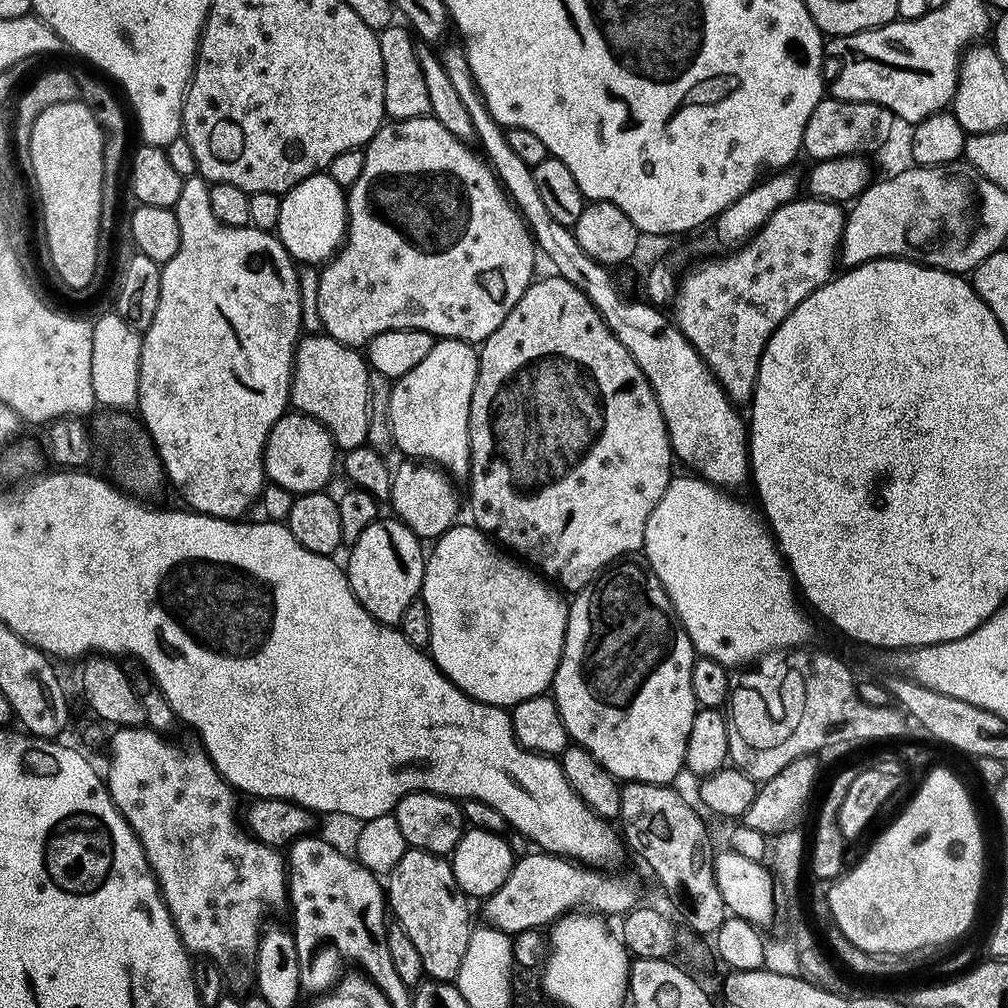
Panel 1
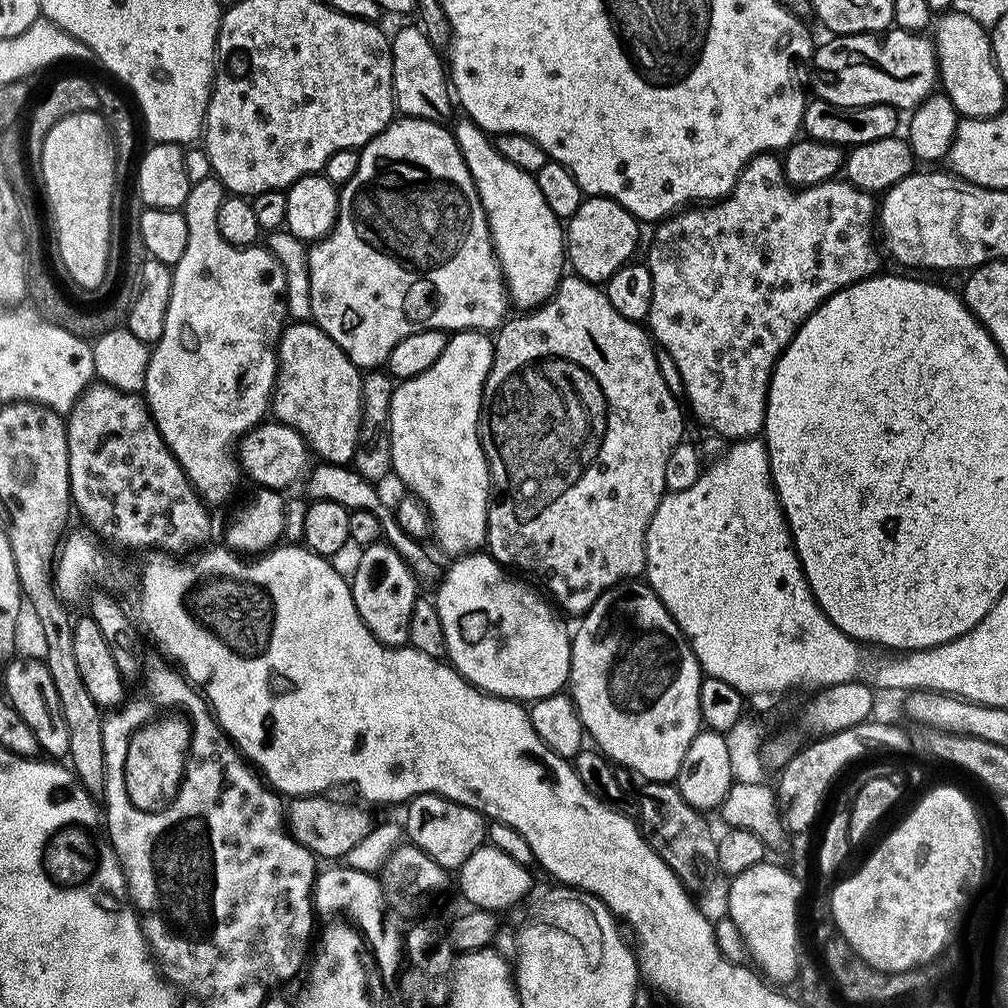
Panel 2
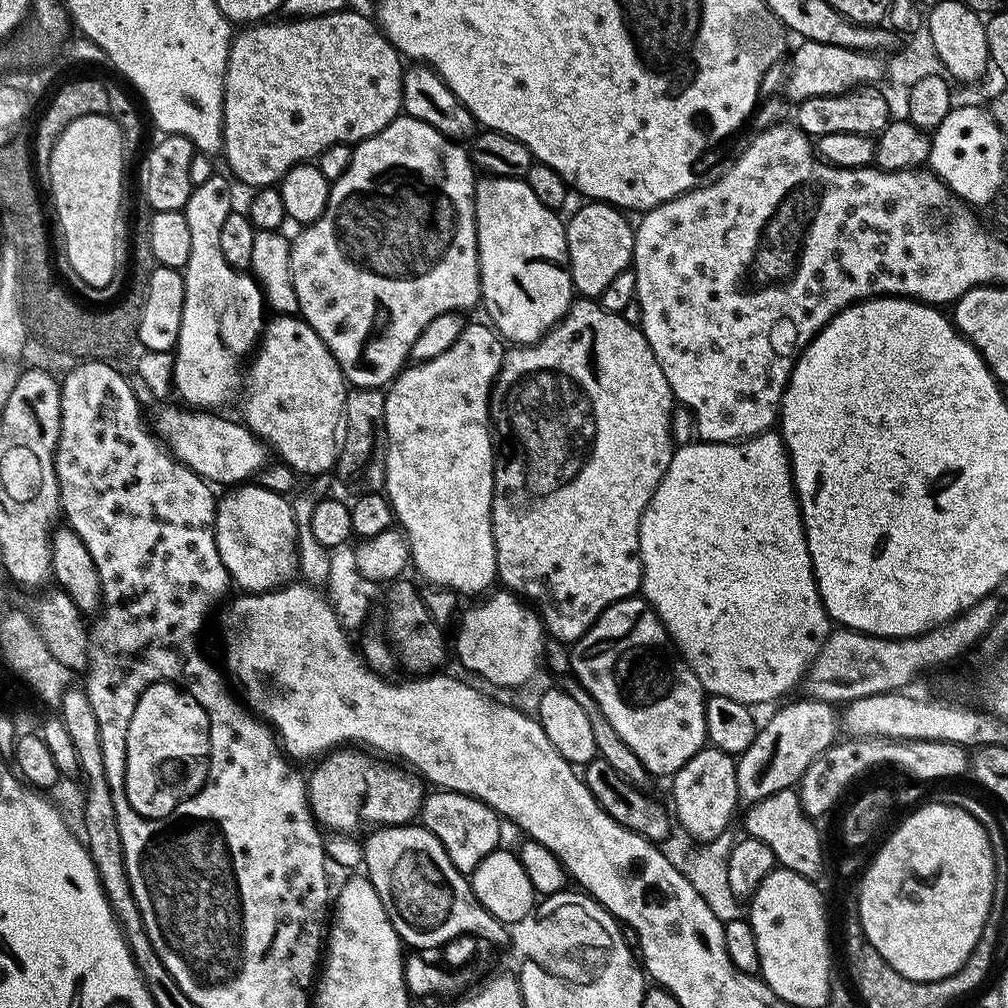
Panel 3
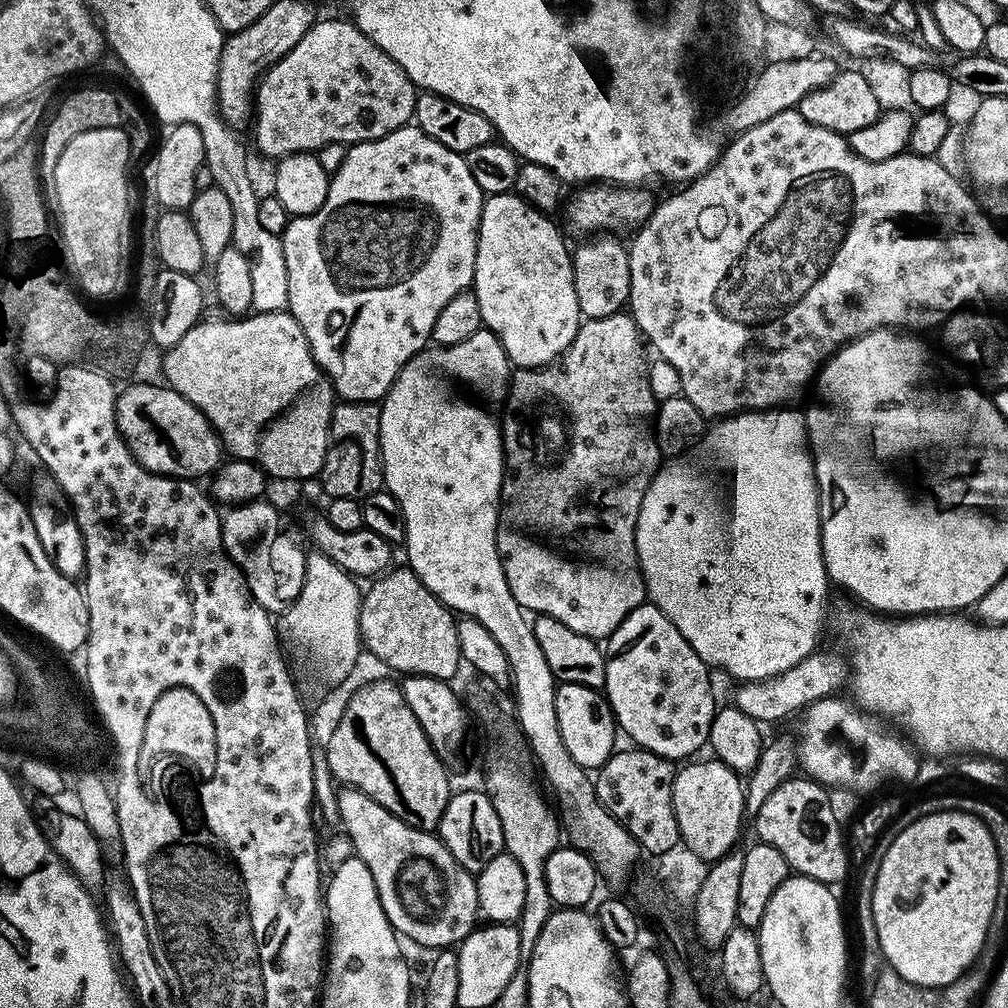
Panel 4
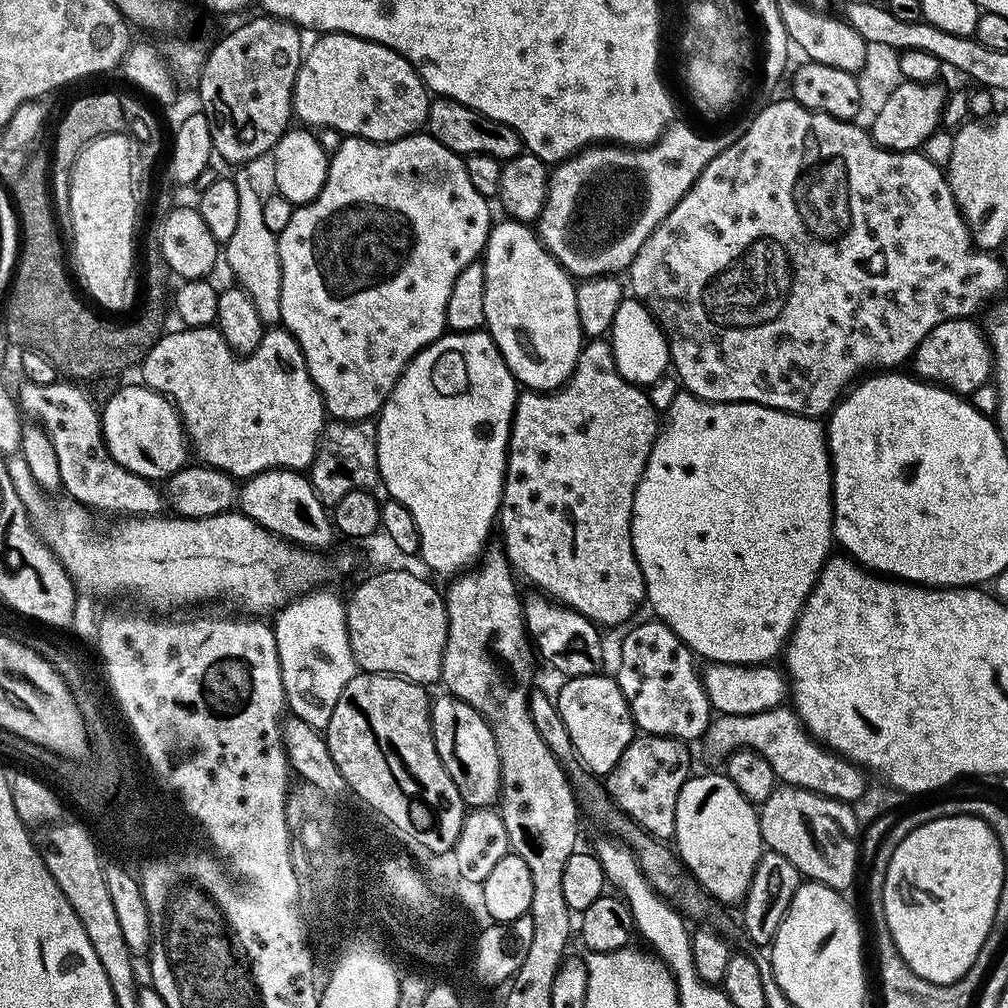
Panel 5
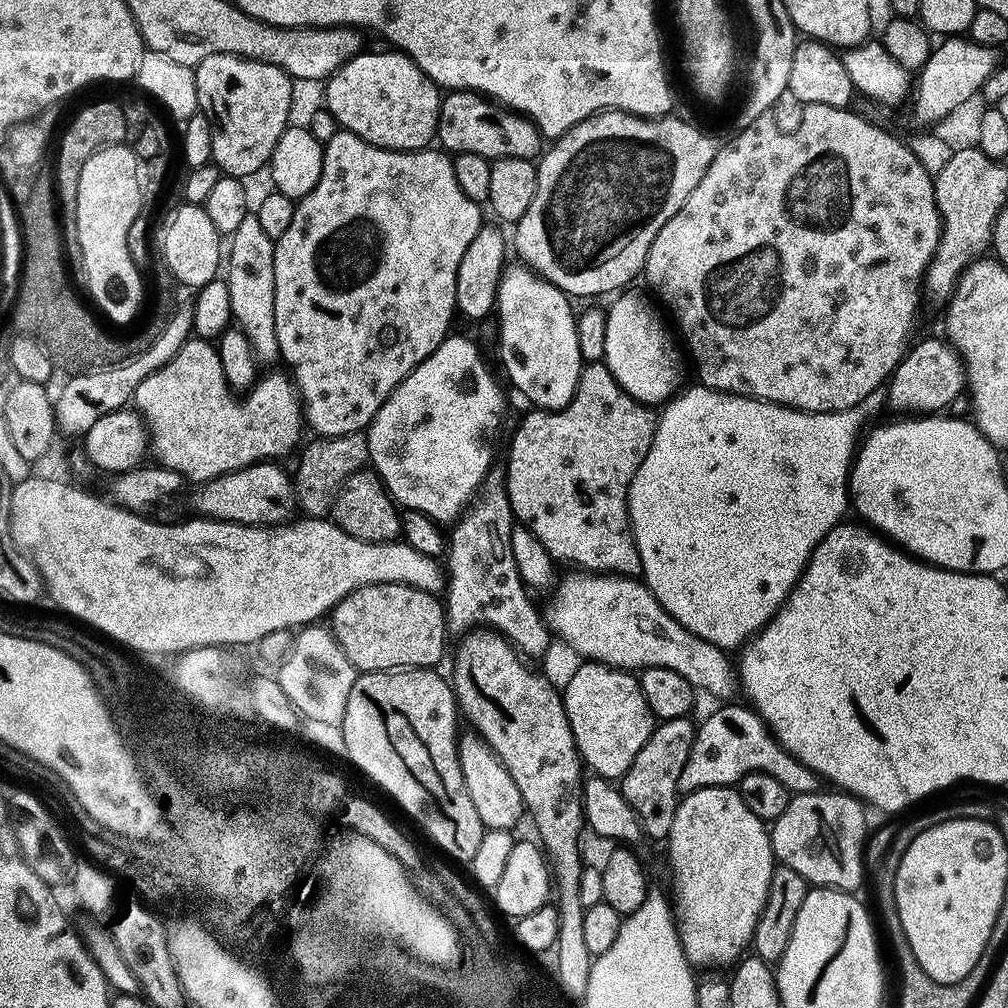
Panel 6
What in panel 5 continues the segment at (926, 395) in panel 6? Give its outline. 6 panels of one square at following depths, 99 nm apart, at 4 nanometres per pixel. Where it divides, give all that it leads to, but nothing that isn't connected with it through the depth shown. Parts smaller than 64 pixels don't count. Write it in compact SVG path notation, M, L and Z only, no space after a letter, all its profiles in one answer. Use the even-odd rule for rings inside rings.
M960 317L939 323L913 352L913 373L929 383L939 383L963 396L971 396L991 379L994 365L987 337L973 319Z

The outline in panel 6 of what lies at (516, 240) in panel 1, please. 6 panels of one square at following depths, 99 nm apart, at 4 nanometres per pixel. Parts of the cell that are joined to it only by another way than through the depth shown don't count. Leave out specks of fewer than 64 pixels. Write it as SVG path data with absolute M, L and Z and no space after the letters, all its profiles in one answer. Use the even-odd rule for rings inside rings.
M336 131L334 138L330 138L330 142L324 145L322 174L314 190L310 190L310 194L299 200L286 234L282 234L282 238L274 242L274 334L278 334L280 360L288 363L287 371L300 394L307 427L311 431L313 428L321 437L363 433L378 414L378 410L382 410L386 398L390 398L393 390L419 364L430 358L430 354L434 354L434 350L438 350L441 342L450 335L451 328L448 327L452 324L452 316L457 315L458 266L462 262L462 254L466 254L466 246L474 242L474 234L478 234L482 226L482 208L466 198L454 174L453 157L444 150L432 151L431 147L427 147L416 152L395 152L389 148L374 146L352 132Z

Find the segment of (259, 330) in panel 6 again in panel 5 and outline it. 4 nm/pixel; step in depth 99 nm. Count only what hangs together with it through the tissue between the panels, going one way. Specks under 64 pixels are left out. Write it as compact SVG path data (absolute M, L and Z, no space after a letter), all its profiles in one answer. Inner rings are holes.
M244 174L235 177L238 190L238 223L234 234L222 248L222 256L228 259L228 268L236 275L235 283L246 290L252 300L254 310L258 310L258 318L262 318L265 326L280 324L280 291L282 290L282 270L278 258L277 233L266 226L262 215L264 201L258 199Z

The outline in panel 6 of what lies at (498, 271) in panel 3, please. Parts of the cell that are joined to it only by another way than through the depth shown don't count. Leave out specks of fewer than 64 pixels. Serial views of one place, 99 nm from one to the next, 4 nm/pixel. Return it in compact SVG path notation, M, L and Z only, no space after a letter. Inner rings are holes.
M514 262L507 265L504 269L504 273L500 278L499 290L496 294L496 318L498 320L498 334L500 336L500 356L504 364L507 376L510 378L511 382L516 386L517 390L529 400L531 407L536 410L543 410L546 412L557 412L562 410L569 404L576 393L577 384L580 381L581 370L584 365L584 361L581 358L581 350L578 347L578 336L577 336L577 326L576 326L576 312L573 311L570 303L571 299L567 294L558 289L556 285L550 283L550 281L539 276L535 270L530 269L530 267L524 265L520 262Z

